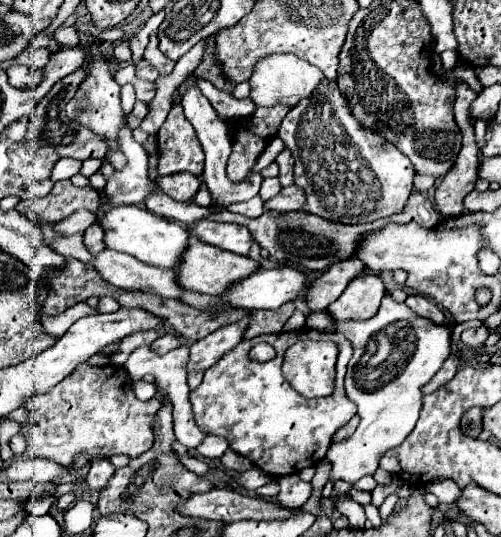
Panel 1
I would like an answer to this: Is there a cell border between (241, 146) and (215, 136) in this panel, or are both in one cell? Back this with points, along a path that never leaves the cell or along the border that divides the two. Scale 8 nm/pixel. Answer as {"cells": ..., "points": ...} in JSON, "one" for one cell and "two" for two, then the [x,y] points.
{"cells":"two","points":[[230,135],[232,142],[232,152],[226,165],[227,176],[232,181],[242,182],[251,173]]}

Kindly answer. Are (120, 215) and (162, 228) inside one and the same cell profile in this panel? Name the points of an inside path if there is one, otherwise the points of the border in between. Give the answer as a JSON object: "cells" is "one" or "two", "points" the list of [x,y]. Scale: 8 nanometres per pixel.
{"cells":"one","points":[[141,224]]}

